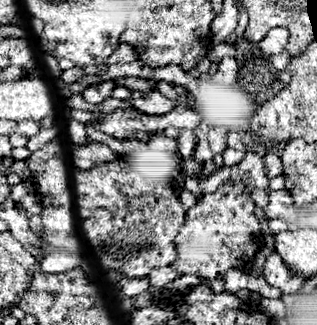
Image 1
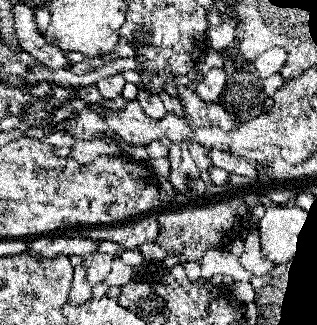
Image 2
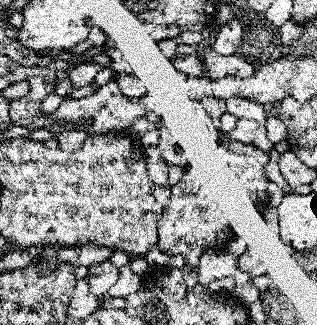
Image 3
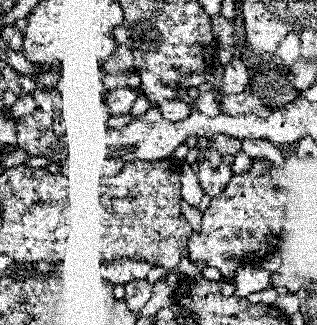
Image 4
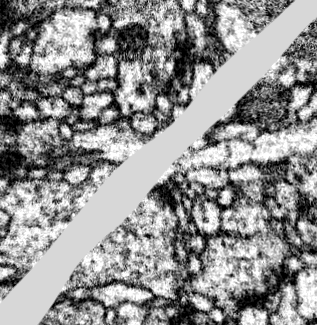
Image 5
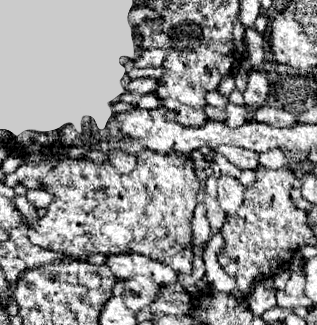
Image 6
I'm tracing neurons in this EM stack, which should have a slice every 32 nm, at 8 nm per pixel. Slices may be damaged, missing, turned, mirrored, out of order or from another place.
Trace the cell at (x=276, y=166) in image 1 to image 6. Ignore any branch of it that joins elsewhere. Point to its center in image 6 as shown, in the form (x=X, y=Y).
(x=311, y=189)

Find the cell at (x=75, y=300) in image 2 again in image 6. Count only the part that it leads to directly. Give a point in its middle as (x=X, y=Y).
(x=116, y=316)

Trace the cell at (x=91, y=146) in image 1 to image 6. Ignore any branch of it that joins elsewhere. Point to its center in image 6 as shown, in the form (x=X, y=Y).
(x=124, y=163)

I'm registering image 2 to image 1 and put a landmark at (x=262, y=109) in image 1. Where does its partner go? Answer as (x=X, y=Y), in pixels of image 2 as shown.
(x=242, y=129)

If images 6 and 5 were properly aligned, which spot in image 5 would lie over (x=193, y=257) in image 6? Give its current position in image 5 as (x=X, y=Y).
(x=171, y=282)

